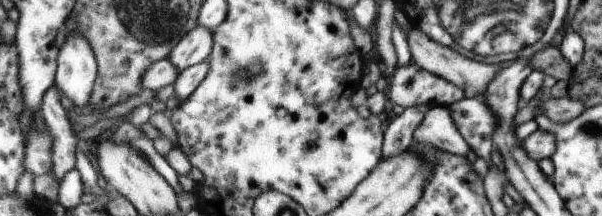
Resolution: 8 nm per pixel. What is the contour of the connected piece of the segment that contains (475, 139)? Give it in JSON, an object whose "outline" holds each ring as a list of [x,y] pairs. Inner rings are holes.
{"outline":[[[462,97],[446,106],[458,134],[466,141],[475,156],[484,160],[486,167],[493,164],[490,152],[494,149],[491,134],[498,126],[498,116],[480,97]]]}

